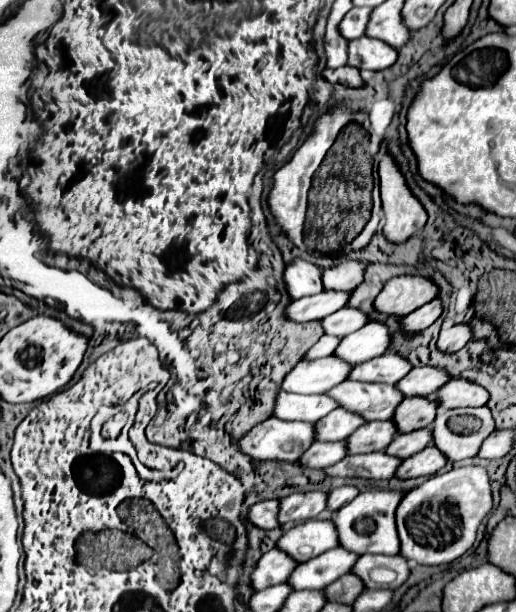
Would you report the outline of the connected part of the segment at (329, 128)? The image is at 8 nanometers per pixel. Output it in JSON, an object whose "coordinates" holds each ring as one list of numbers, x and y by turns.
{"coordinates":[[335,106,325,116,321,116,317,120,313,136,309,136,307,142,297,148,297,152,293,154,293,158,281,170,277,170,277,174,275,174,275,186,273,186,271,194,269,194,269,206,271,206,271,210,273,210,273,214,275,214,277,222,279,222,279,226,285,230,285,234,291,238,291,242,295,246,303,244,303,226,305,226,305,214,307,214,307,192,311,188,313,172,323,162,327,150,335,144,335,140,337,140,339,132,343,130,343,126,351,124,351,122,365,124,365,130,371,134,371,124,369,124,367,114,363,114,363,112,349,112,349,110,341,108,341,106]]}

